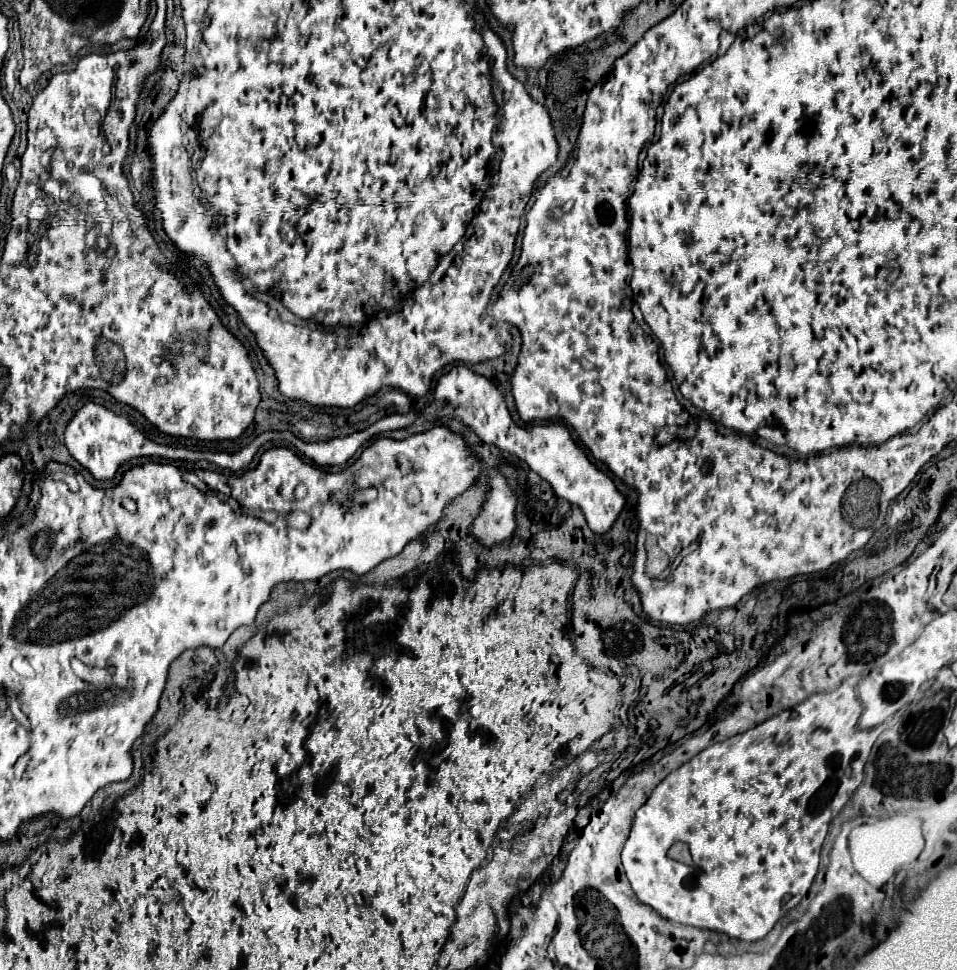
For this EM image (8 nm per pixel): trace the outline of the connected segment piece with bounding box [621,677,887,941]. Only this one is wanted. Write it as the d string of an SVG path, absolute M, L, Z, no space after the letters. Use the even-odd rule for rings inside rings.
M849 677L835 691L817 693L817 695L809 697L807 701L799 703L797 707L787 709L787 711L763 721L757 727L753 727L753 729L749 729L741 735L729 737L721 743L715 743L713 747L701 751L691 761L681 765L677 771L667 775L653 789L647 803L637 811L635 823L631 827L631 833L629 833L629 839L627 839L627 843L623 847L623 853L621 853L627 879L633 887L633 891L635 891L637 899L641 903L653 907L661 917L665 917L673 923L699 927L699 929L721 931L721 933L725 933L733 939L741 939L741 941L759 941L759 939L763 939L773 929L777 919L781 915L785 915L789 909L793 909L807 895L807 891L813 883L813 877L817 873L817 867L819 867L819 851L821 851L823 839L829 831L829 823L839 815L839 811L845 807L845 803L851 799L851 795L855 793L855 789L863 781L863 767L867 763L871 747L875 743L875 739L881 735L881 731L887 729L887 725L881 725L881 727L875 727L875 729L859 729L857 721L861 717L861 703L859 703L857 693L855 693L857 683L859 683L857 677ZM677 841L683 841L683 843L689 845L693 869L691 869L691 865L683 865L683 863L677 863L677 861L669 859L667 851Z

